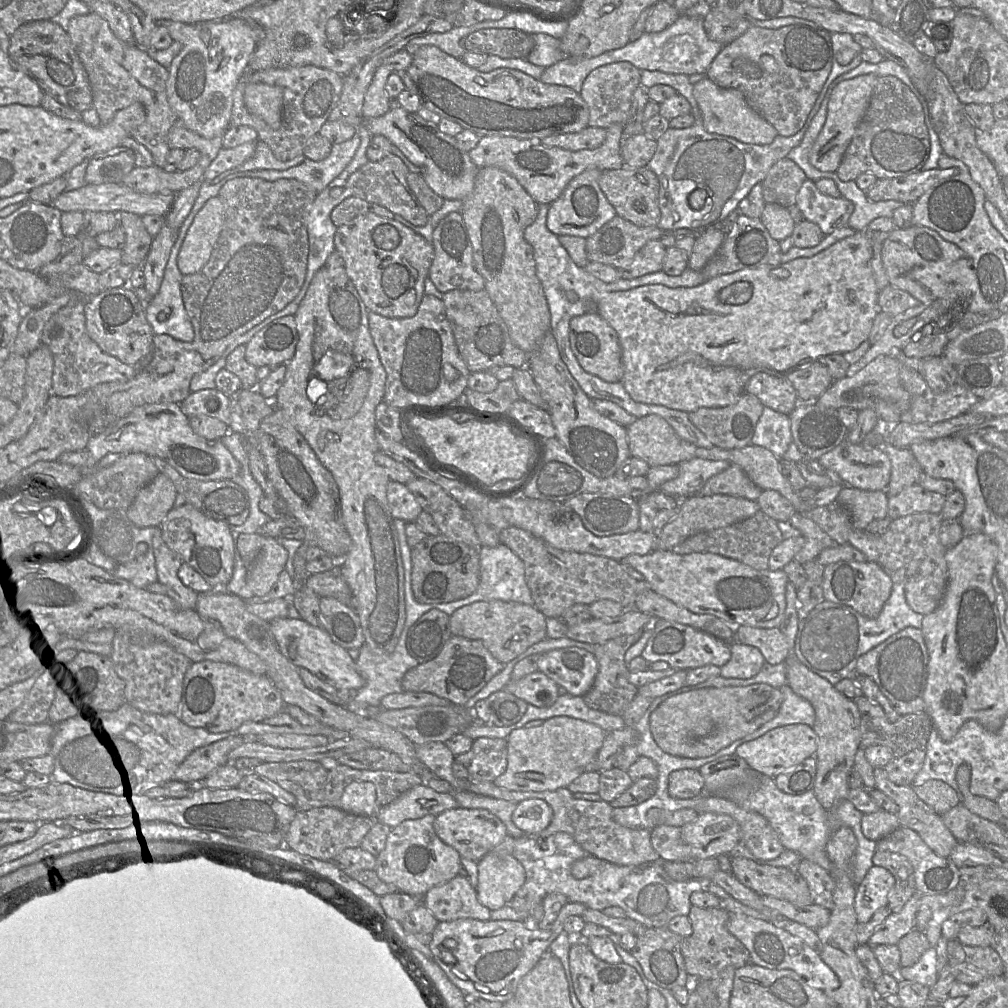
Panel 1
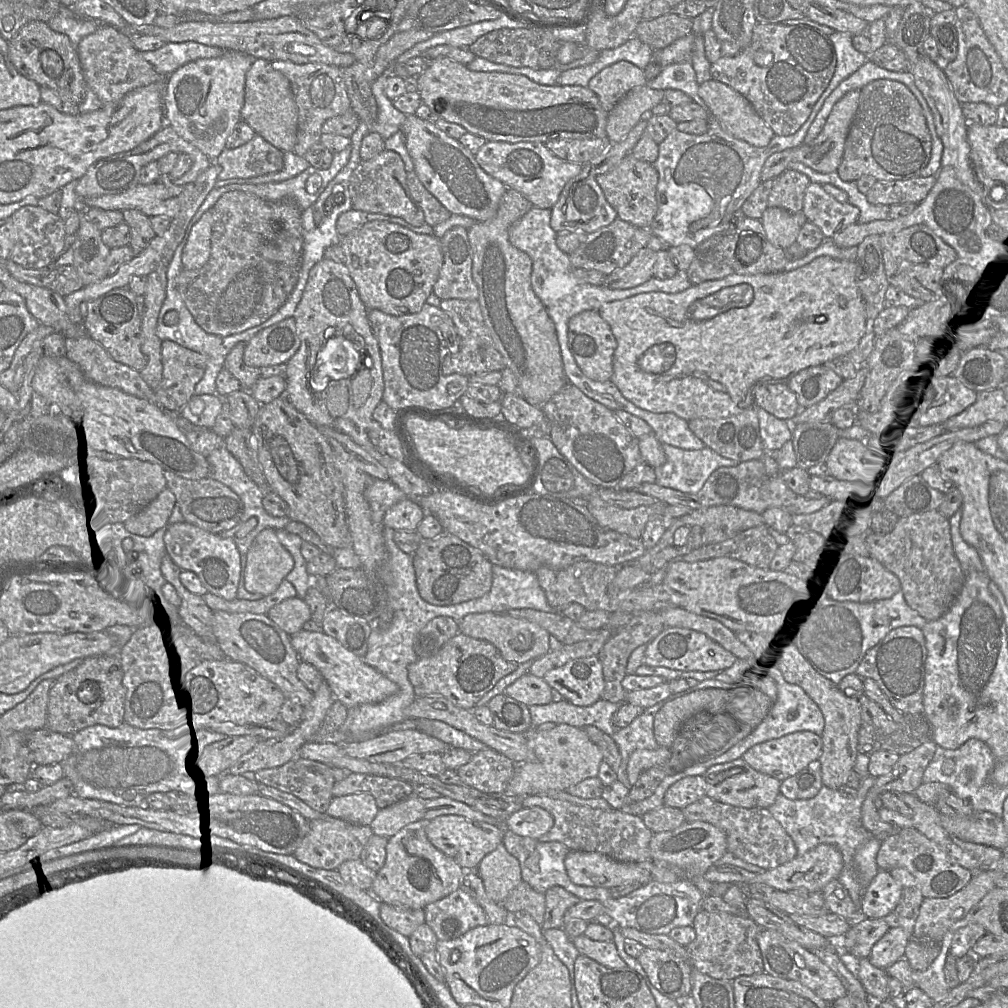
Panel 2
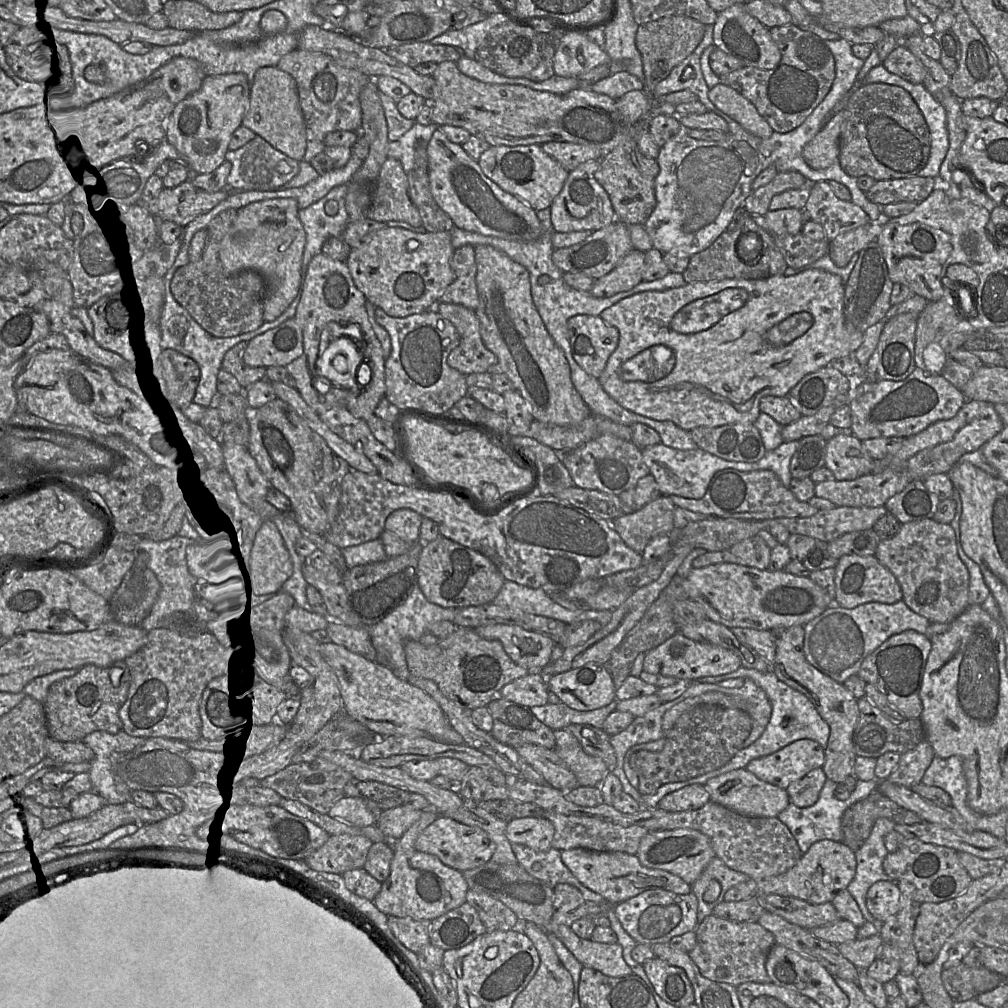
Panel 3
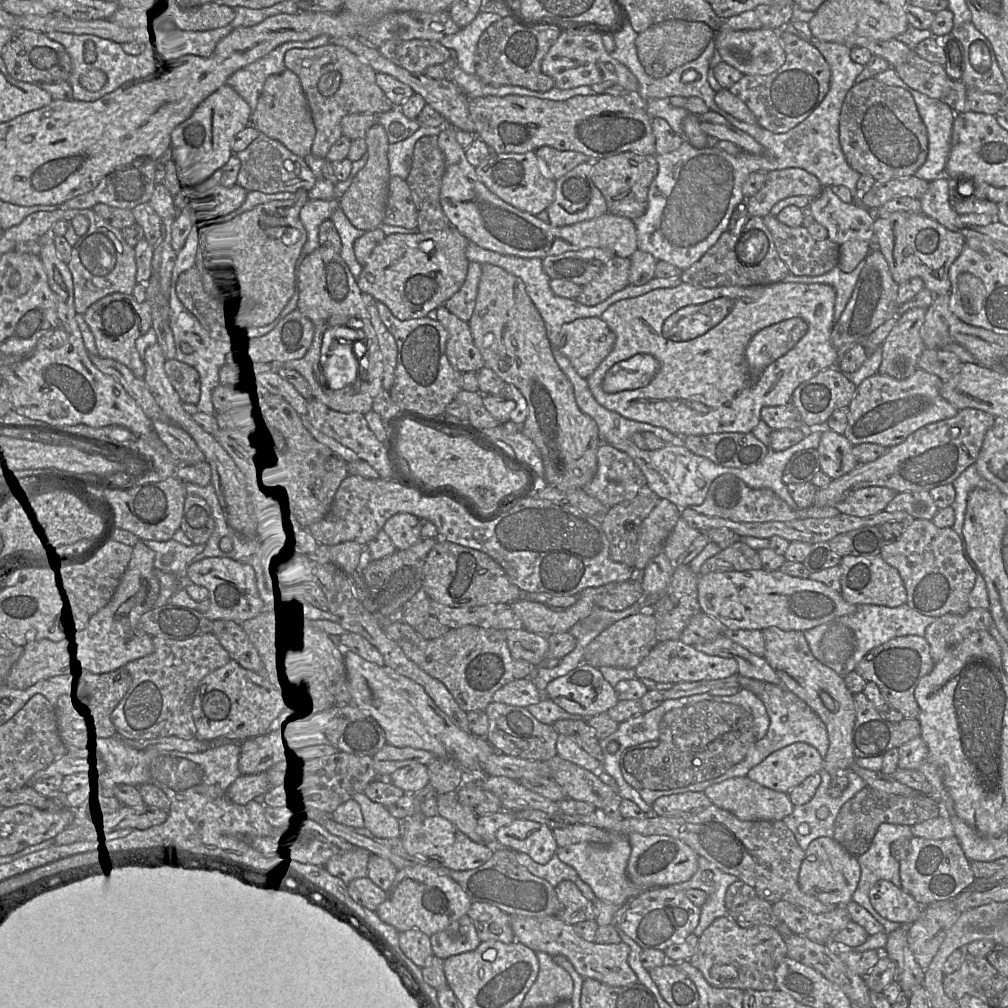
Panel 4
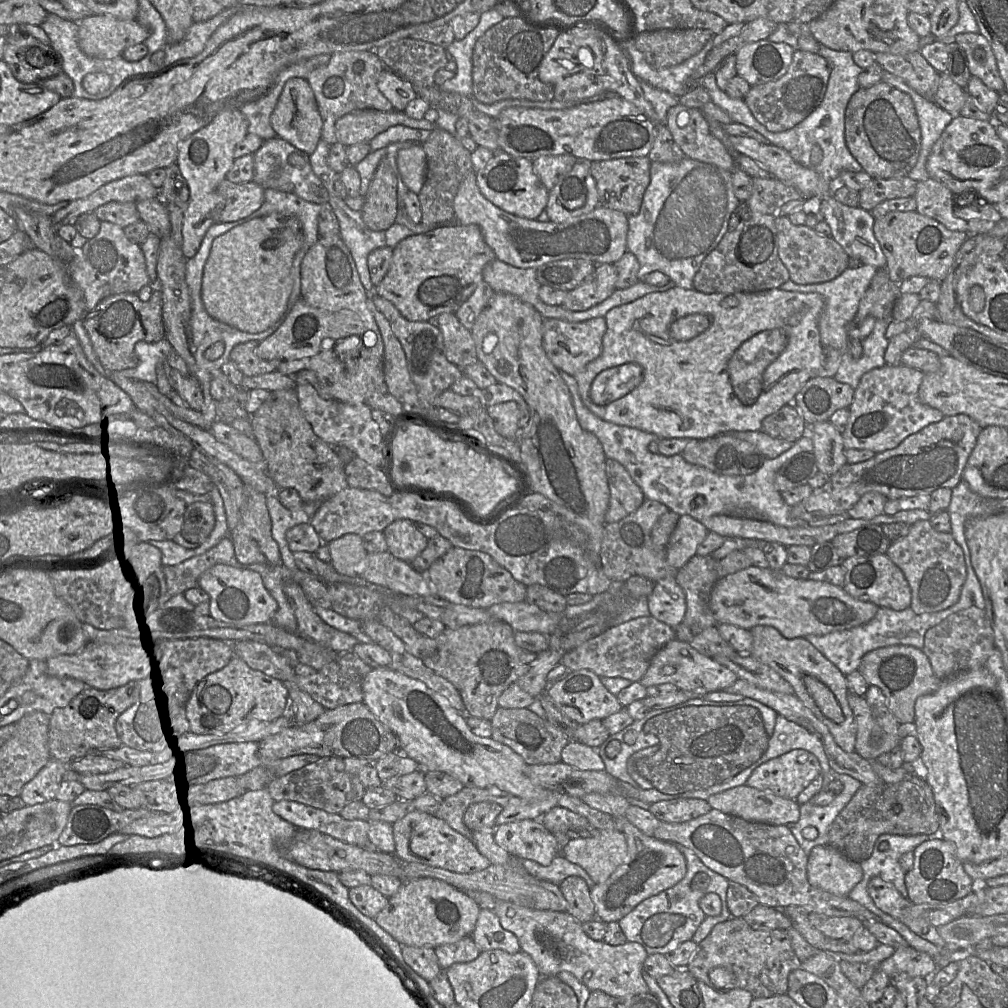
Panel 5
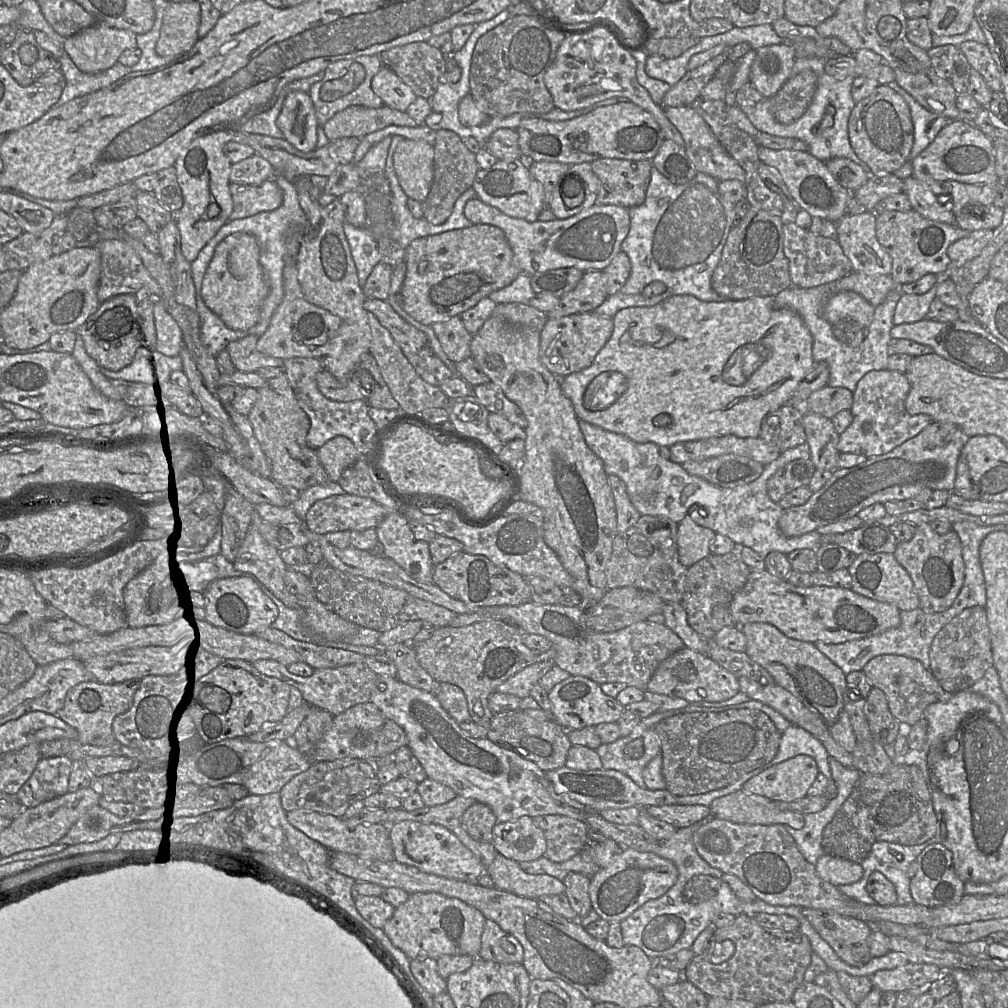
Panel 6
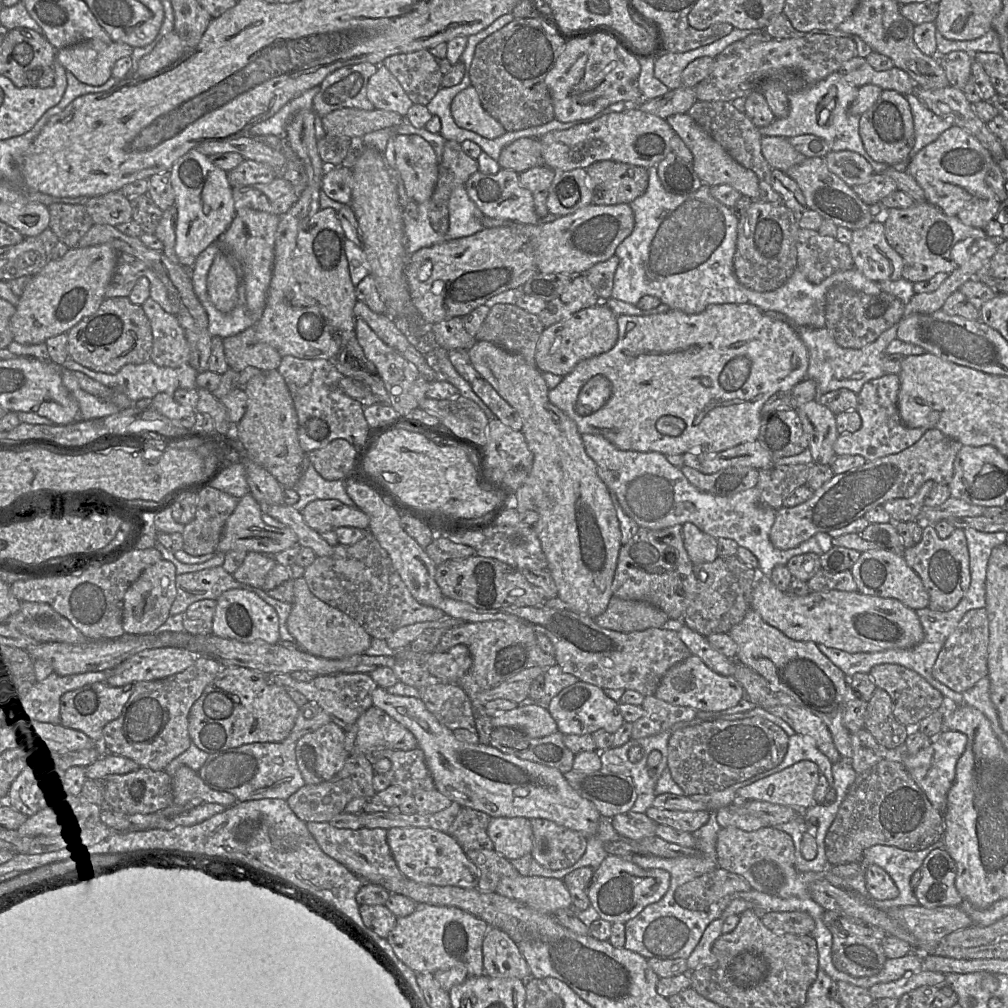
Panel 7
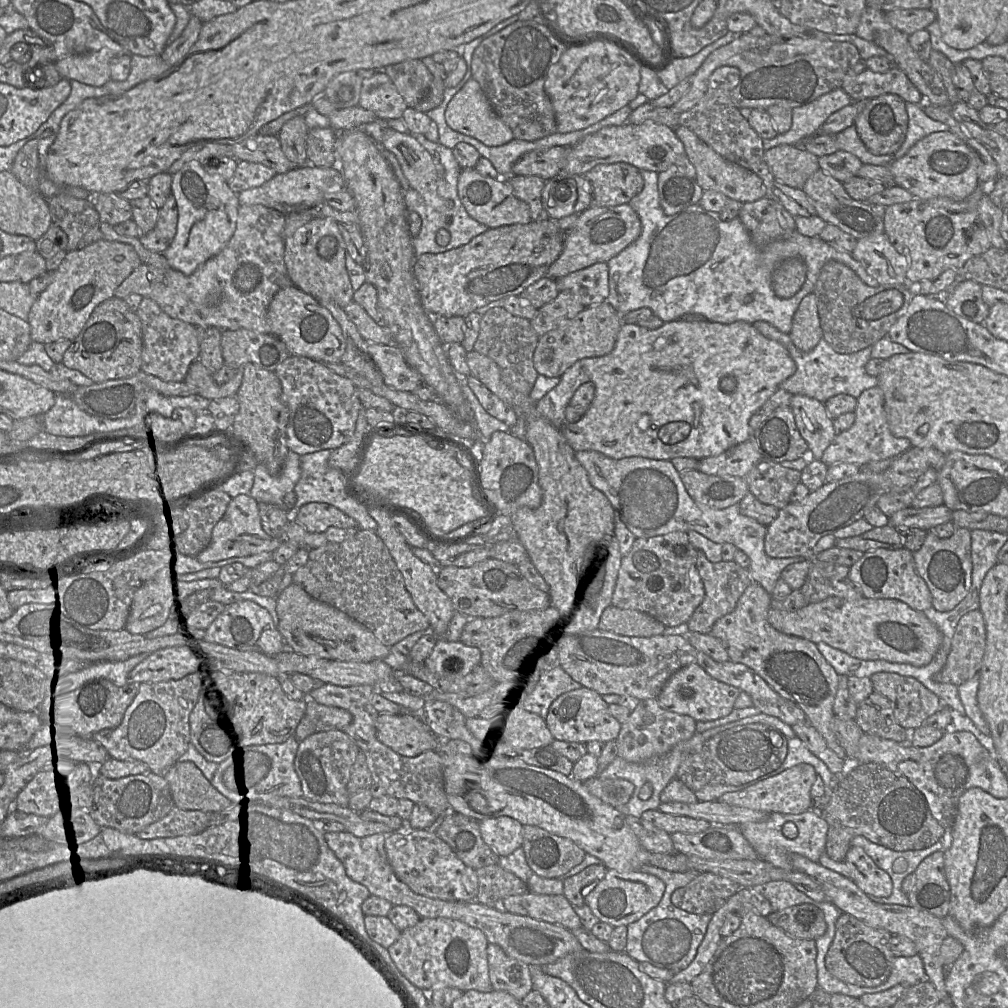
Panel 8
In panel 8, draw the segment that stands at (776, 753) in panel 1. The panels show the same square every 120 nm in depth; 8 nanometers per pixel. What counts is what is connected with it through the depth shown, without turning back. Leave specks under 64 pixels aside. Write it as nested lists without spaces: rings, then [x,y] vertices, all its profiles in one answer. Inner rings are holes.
[[[801,763],[739,792],[722,795],[717,801],[764,813],[800,814],[810,809],[810,790],[817,773],[812,765]]]

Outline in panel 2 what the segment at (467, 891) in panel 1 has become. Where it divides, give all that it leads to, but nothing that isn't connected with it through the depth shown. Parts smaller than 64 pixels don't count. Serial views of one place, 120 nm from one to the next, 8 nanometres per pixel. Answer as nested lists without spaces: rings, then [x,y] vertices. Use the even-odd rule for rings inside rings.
[[[462,888],[424,908],[427,923],[439,940],[456,939],[477,926],[488,925],[483,908]]]

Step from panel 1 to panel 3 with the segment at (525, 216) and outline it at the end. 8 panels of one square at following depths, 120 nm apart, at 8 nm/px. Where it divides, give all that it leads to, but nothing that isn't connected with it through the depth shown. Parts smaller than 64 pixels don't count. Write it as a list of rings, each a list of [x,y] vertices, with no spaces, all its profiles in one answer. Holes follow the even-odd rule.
[[[490,245],[474,247],[479,296],[479,305],[475,312],[480,322],[483,343],[498,359],[496,371],[505,373],[515,389],[530,404],[534,420],[558,426],[580,423],[590,416],[591,411],[574,387],[568,361],[562,349],[549,335],[533,302],[529,271],[503,251]]]

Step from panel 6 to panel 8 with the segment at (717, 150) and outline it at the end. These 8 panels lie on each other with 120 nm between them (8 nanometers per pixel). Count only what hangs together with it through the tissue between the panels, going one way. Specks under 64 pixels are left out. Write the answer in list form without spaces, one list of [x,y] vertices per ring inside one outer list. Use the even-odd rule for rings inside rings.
[[[678,125],[674,132],[683,143],[685,152],[696,169],[696,180],[703,190],[720,192],[741,203],[754,202],[766,196],[765,185],[756,173],[726,160],[687,127]]]

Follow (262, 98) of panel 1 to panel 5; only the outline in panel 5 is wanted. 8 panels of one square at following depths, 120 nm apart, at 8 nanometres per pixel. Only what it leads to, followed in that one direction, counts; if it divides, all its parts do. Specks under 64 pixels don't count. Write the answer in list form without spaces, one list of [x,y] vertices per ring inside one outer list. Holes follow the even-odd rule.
[[[294,77],[287,80],[270,115],[270,125],[279,138],[307,155],[315,150],[321,137],[322,119],[313,91],[306,79]]]

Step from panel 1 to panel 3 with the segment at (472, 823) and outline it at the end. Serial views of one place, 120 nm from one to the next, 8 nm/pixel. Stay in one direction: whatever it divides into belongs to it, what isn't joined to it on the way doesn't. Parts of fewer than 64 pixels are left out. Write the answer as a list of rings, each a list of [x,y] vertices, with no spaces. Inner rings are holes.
[[[438,816],[419,835],[415,849],[437,856],[445,865],[461,872],[488,862],[495,852],[495,844],[487,833],[477,826],[459,823],[446,816]]]

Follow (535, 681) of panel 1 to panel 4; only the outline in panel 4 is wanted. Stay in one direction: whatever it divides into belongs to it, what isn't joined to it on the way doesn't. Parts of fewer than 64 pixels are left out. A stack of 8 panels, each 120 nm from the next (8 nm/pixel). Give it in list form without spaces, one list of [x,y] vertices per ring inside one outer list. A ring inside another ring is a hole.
[[[529,677],[513,680],[493,694],[495,702],[520,707],[537,704],[541,699],[542,692]]]

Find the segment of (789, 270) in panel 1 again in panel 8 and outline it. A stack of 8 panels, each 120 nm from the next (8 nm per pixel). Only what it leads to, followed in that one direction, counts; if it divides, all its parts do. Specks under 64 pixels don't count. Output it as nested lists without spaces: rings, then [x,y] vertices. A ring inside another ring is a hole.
[[[678,319],[649,330],[637,323],[622,323],[614,349],[600,357],[588,357],[576,361],[560,377],[559,384],[536,403],[537,412],[548,420],[565,437],[575,452],[594,450],[613,459],[644,457],[655,460],[672,460],[689,457],[697,460],[715,457],[751,438],[751,416],[771,397],[779,385],[797,370],[788,350],[779,342],[762,335],[753,324],[736,321],[730,324],[707,319]]]

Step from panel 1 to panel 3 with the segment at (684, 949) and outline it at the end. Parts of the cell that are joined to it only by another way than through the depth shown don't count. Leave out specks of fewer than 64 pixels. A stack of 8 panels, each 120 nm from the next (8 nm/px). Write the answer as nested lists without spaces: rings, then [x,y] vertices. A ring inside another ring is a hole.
[[[712,914],[697,925],[695,933],[697,943],[688,954],[707,979],[734,987],[746,982],[771,982],[766,970],[766,961],[776,941],[773,934],[759,923],[736,922]],[[718,968],[726,968],[728,975],[719,977]]]

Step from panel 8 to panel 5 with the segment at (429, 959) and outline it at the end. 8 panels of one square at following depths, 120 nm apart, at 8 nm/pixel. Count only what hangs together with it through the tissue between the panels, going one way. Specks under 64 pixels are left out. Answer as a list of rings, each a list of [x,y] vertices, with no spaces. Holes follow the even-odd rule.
[[[420,877],[405,880],[375,920],[402,945],[436,948],[470,936],[480,910],[462,890],[440,879]]]

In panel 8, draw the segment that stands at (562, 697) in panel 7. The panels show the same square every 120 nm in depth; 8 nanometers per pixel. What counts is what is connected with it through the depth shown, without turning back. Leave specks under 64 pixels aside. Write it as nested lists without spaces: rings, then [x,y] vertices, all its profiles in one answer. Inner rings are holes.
[[[587,687],[572,690],[560,695],[548,710],[546,724],[554,740],[587,744],[590,741],[607,743],[616,740],[621,723],[608,710],[608,704],[602,696]]]

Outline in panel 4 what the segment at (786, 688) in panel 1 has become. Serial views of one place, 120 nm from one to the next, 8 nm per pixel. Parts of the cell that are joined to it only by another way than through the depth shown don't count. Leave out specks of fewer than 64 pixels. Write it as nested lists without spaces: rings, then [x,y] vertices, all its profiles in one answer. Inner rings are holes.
[[[765,682],[765,689],[763,692],[760,695],[756,695],[762,700],[766,707],[770,718],[770,726],[766,735],[755,742],[748,751],[746,757],[717,778],[681,787],[682,793],[704,792],[713,784],[720,783],[730,778],[747,776],[752,768],[761,763],[770,754],[796,742],[810,744],[819,751],[823,759],[825,758],[829,748],[829,738],[826,725],[805,701],[783,687],[784,686],[781,684],[774,685],[772,683]]]

